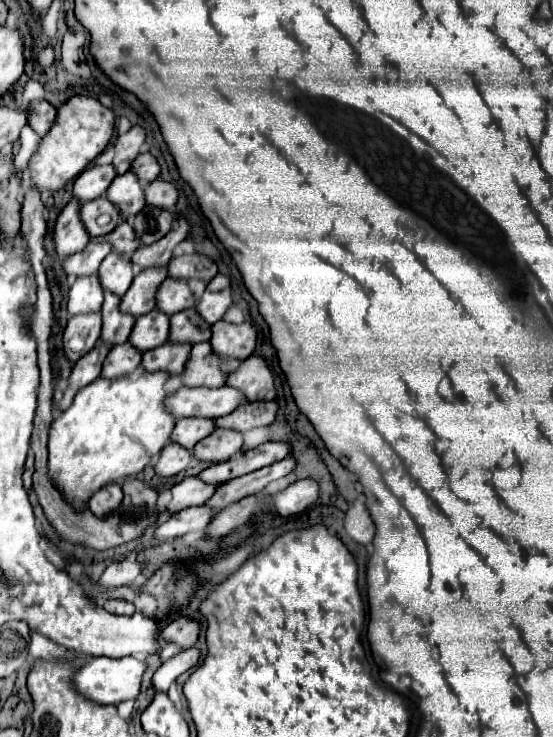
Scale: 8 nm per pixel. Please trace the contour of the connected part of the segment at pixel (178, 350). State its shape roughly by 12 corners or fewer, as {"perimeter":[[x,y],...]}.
{"perimeter":[[166,341],[142,353],[140,367],[148,373],[180,375],[190,345]]}

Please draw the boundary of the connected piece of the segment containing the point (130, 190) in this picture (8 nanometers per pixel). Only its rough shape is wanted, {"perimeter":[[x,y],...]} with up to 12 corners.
{"perimeter":[[132,171],[106,191],[124,221],[144,207],[144,187]]}

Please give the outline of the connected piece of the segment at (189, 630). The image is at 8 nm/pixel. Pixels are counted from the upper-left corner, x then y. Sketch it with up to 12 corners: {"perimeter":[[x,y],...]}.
{"perimeter":[[178,617],[162,629],[166,643],[190,649],[200,625]]}

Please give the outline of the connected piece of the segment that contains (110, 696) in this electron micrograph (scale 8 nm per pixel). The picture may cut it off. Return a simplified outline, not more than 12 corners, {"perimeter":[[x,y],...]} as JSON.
{"perimeter":[[92,657],[74,689],[100,705],[136,699],[144,663]]}

